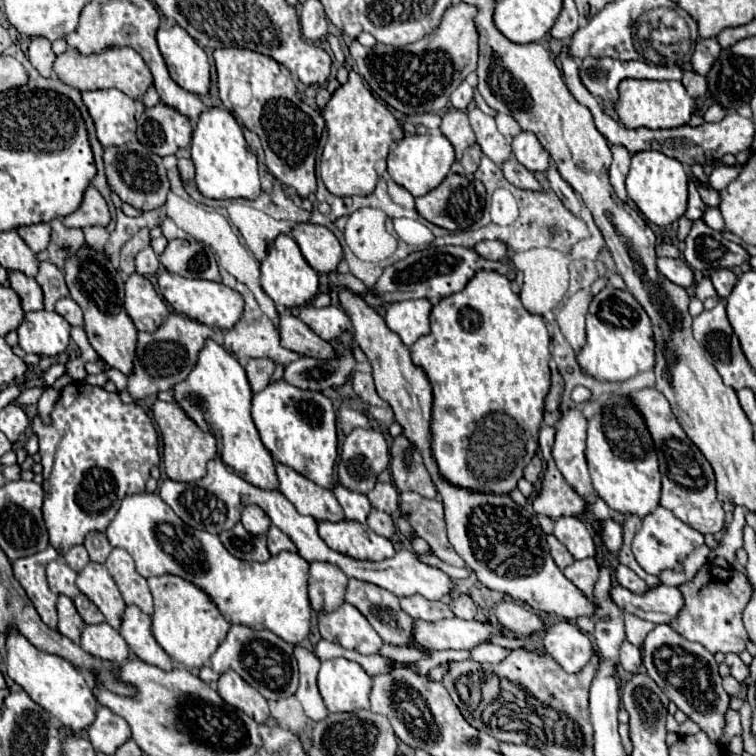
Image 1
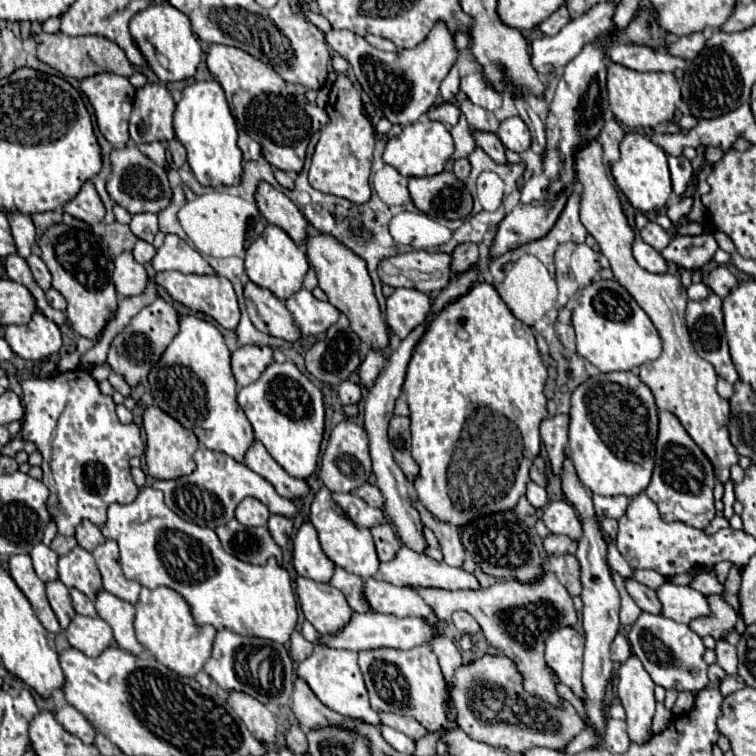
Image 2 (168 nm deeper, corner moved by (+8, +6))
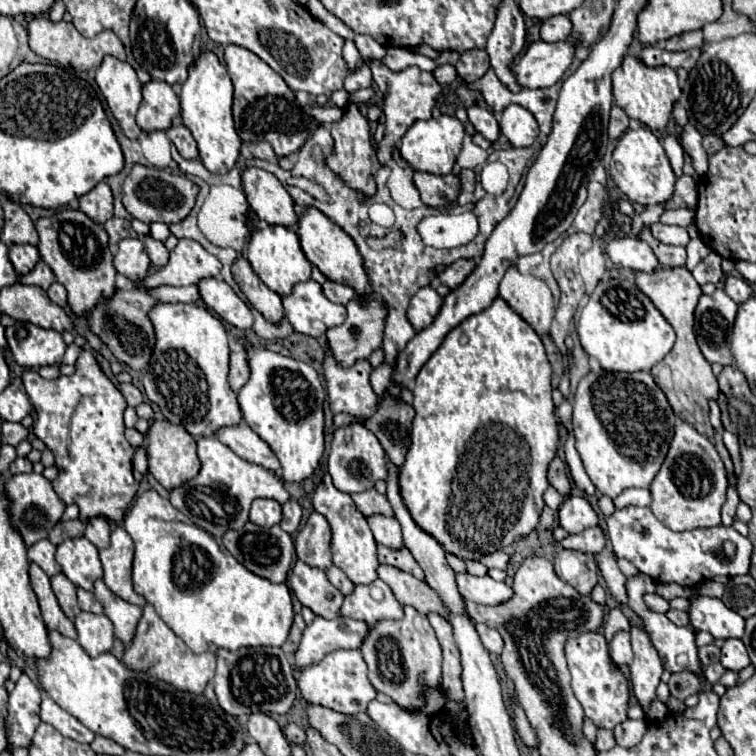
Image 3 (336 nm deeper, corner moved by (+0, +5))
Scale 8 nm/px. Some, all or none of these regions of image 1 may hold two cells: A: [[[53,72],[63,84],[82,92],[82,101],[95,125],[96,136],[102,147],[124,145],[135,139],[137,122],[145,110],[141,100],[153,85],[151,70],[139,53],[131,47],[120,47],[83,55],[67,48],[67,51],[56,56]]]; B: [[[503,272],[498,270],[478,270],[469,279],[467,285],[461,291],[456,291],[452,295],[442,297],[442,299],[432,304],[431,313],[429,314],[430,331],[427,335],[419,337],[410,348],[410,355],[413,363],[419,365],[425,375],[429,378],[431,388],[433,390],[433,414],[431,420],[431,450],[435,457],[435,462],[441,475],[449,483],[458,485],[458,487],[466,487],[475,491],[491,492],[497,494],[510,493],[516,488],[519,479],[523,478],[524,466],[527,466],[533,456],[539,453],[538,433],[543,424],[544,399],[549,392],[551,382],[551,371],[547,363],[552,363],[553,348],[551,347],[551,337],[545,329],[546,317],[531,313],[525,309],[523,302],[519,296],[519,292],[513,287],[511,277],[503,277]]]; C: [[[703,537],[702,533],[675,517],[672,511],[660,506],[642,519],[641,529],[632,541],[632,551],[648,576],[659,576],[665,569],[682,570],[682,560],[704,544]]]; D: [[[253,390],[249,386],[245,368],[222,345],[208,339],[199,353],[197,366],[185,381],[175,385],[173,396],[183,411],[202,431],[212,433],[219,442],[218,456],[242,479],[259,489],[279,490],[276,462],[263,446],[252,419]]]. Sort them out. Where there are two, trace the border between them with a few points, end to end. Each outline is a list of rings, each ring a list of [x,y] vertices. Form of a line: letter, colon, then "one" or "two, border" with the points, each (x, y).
A: two, border (82, 92), (85, 90), (114, 87), (132, 98), (140, 100)
B: one
C: one
D: one

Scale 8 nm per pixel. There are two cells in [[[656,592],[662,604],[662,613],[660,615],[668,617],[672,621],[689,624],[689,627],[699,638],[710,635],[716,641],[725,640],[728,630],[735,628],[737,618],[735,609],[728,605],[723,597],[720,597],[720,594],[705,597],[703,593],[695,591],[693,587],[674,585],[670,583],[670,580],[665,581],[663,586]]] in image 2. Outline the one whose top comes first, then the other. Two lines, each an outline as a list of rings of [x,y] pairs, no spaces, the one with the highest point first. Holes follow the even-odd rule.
[[[667,580],[656,592],[662,604],[660,615],[672,621],[691,624],[693,620],[713,615],[707,597],[693,587],[674,585]]]
[[[720,594],[708,595],[707,601],[710,602],[713,615],[706,619],[693,620],[689,627],[699,638],[710,635],[716,641],[725,640],[728,630],[735,628],[736,625],[737,614],[735,609],[728,605],[723,597],[720,597]]]

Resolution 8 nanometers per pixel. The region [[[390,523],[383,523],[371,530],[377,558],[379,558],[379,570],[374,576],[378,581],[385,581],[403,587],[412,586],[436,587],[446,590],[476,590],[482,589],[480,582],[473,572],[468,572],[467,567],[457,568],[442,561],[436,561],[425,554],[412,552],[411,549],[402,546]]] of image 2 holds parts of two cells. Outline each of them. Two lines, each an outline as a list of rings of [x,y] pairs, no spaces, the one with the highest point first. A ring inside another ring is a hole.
[[[387,522],[371,530],[379,562],[388,562],[395,559],[396,553],[402,546],[402,542],[397,539],[393,528]]]
[[[401,546],[396,553],[395,559],[388,562],[380,562],[379,570],[374,576],[378,581],[385,581],[403,587],[412,586],[436,587],[446,590],[476,590],[482,589],[480,582],[473,572],[468,572],[467,567],[457,568],[442,561],[436,561],[425,554],[412,552],[411,549]]]

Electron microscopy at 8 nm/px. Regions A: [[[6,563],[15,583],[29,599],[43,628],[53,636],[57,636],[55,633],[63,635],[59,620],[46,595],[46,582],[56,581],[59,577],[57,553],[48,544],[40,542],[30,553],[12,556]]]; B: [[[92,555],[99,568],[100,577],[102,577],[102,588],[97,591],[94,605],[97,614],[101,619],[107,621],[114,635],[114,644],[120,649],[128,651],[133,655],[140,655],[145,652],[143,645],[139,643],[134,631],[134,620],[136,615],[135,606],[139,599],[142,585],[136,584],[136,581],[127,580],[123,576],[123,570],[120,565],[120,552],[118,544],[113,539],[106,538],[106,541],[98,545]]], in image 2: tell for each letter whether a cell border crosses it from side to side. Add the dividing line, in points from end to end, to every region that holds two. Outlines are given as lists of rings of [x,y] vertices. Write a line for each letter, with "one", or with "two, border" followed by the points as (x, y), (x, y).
A: two, border (28, 553), (34, 572), (45, 582)
B: two, border (102, 588), (127, 600), (133, 606)

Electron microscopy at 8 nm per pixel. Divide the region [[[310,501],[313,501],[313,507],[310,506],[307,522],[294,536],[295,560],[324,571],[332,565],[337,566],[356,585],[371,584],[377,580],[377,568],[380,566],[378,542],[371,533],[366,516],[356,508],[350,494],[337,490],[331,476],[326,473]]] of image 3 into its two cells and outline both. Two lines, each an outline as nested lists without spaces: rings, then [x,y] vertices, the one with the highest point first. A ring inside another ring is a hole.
[[[326,473],[321,483],[316,486],[310,501],[313,501],[311,510],[324,516],[331,528],[330,552],[333,565],[343,570],[349,580],[356,585],[371,584],[377,580],[377,568],[380,566],[377,555],[378,542],[371,533],[366,516],[363,516],[363,513],[356,508],[350,494],[337,490],[331,476]]]
[[[318,512],[308,515],[305,525],[294,536],[295,560],[319,570],[327,571],[333,565],[330,552],[331,528],[327,520]]]

